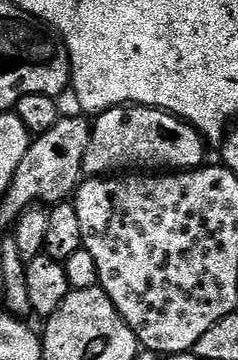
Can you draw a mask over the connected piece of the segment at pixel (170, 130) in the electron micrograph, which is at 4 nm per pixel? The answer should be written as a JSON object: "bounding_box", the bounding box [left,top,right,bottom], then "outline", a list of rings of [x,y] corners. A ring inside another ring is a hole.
{"bounding_box":[82,105,207,178],"outline":[[[120,105],[96,114],[89,130],[82,174],[86,178],[117,175],[122,171],[184,171],[206,164],[207,142],[182,117],[146,105]]]}

